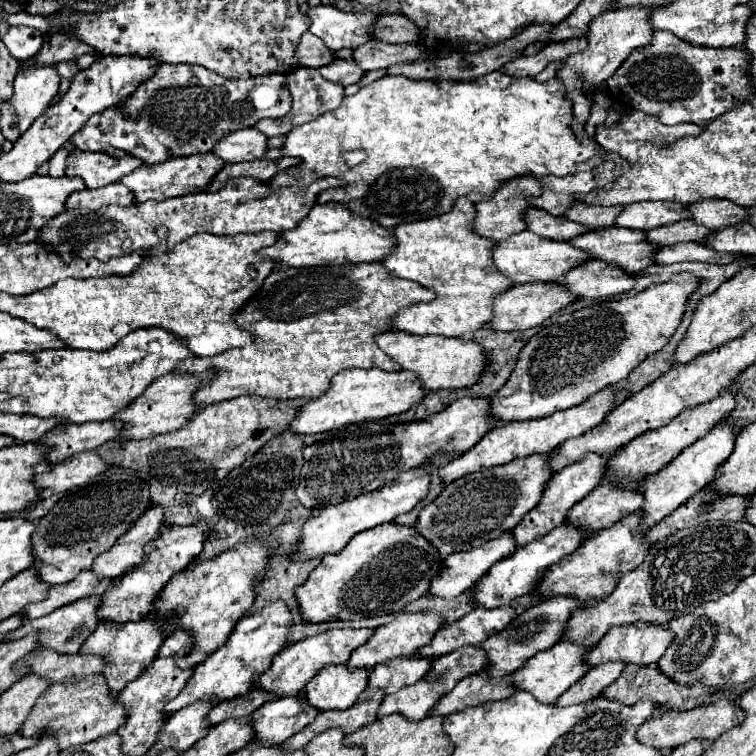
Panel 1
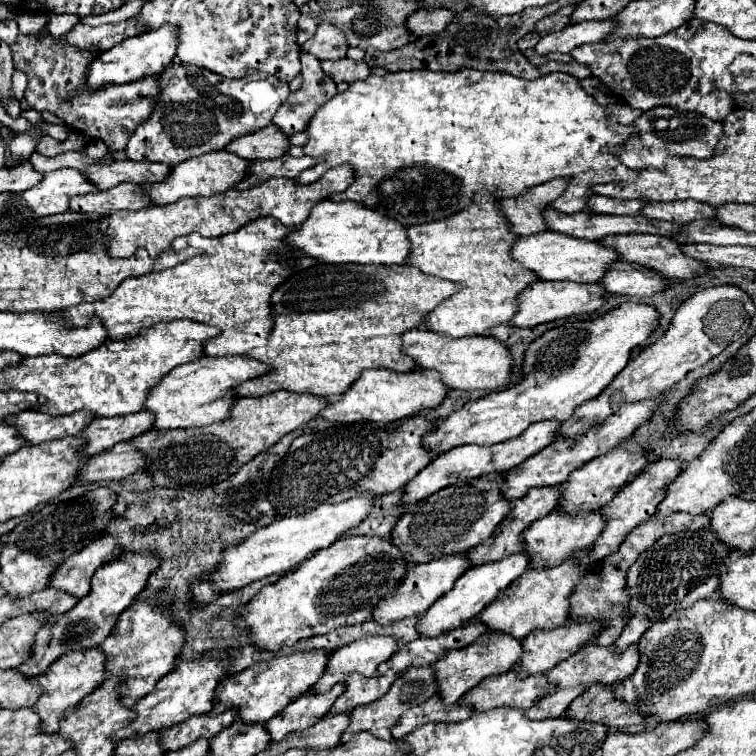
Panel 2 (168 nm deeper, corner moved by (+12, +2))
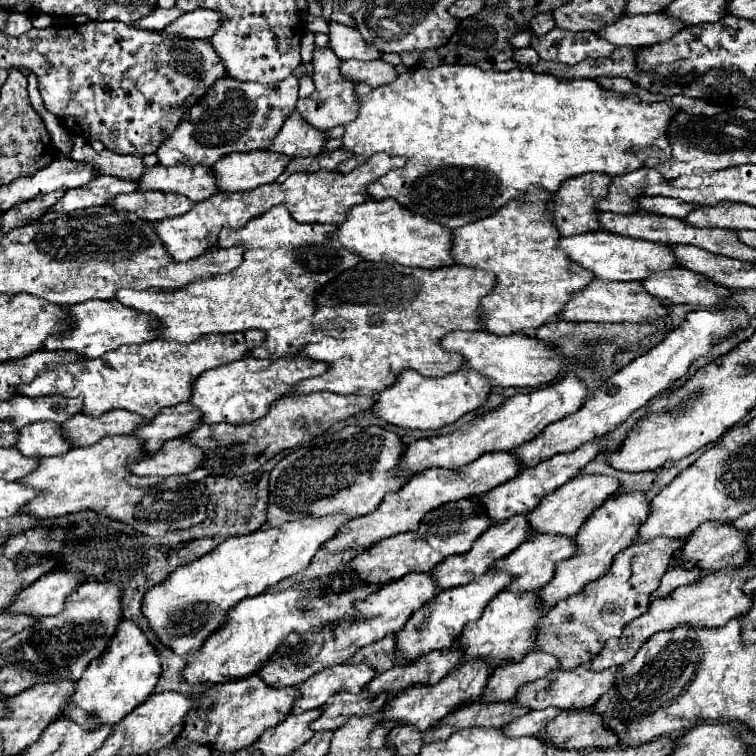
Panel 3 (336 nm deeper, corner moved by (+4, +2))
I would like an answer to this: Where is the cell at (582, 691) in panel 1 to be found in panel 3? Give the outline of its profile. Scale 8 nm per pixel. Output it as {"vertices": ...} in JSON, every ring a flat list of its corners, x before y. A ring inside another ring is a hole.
{"vertices":[[544,708,544,710,532,710,516,720,512,720,506,726,506,732,510,736,534,736,538,734,542,728,548,726,548,722,552,722,560,712,564,712,562,708]]}

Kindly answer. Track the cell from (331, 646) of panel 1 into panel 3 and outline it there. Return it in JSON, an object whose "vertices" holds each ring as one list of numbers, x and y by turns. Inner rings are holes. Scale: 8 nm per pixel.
{"vertices":[[258,674,214,684,200,696,196,714,188,716,184,732,180,738,176,738,176,742,208,744,218,752,236,752,248,748,262,736,264,730,268,730,272,724,278,724,292,712,298,696,298,688,270,688]]}

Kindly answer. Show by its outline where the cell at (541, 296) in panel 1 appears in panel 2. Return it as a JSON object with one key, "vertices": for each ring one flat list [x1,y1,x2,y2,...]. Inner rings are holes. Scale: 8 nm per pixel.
{"vertices":[[538,280,520,292,520,310,512,318,514,326,532,328,558,318,572,318,580,314,594,314,606,304,608,292,600,284,572,284,572,282,546,282]]}

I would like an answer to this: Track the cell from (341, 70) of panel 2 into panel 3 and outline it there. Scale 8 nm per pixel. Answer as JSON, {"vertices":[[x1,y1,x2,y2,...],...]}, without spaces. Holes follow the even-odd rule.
{"vertices":[[346,60,340,66,340,72,350,82,364,82,372,88,392,82,398,74,392,64,386,64,382,60,362,62,362,60]]}

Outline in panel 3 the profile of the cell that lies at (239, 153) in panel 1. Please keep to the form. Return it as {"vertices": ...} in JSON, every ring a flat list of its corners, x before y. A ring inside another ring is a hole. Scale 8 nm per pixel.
{"vertices":[[292,112,268,150,286,156,318,156,324,142,324,132,314,132,304,120,300,120,300,116,296,116,296,112]]}

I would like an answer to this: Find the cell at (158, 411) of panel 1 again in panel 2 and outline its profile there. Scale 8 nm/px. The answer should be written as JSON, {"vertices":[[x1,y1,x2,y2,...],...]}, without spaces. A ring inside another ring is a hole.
{"vertices":[[204,356,196,362,182,364,174,368,164,380,152,388,148,400,146,400,146,410,156,416,154,428,196,428,196,426,206,426,212,422,226,420,230,416,230,408,234,404,236,396,236,386,242,382,254,378,254,376,264,376,268,374,270,368,254,358,248,356,224,356,224,358,210,358]]}

